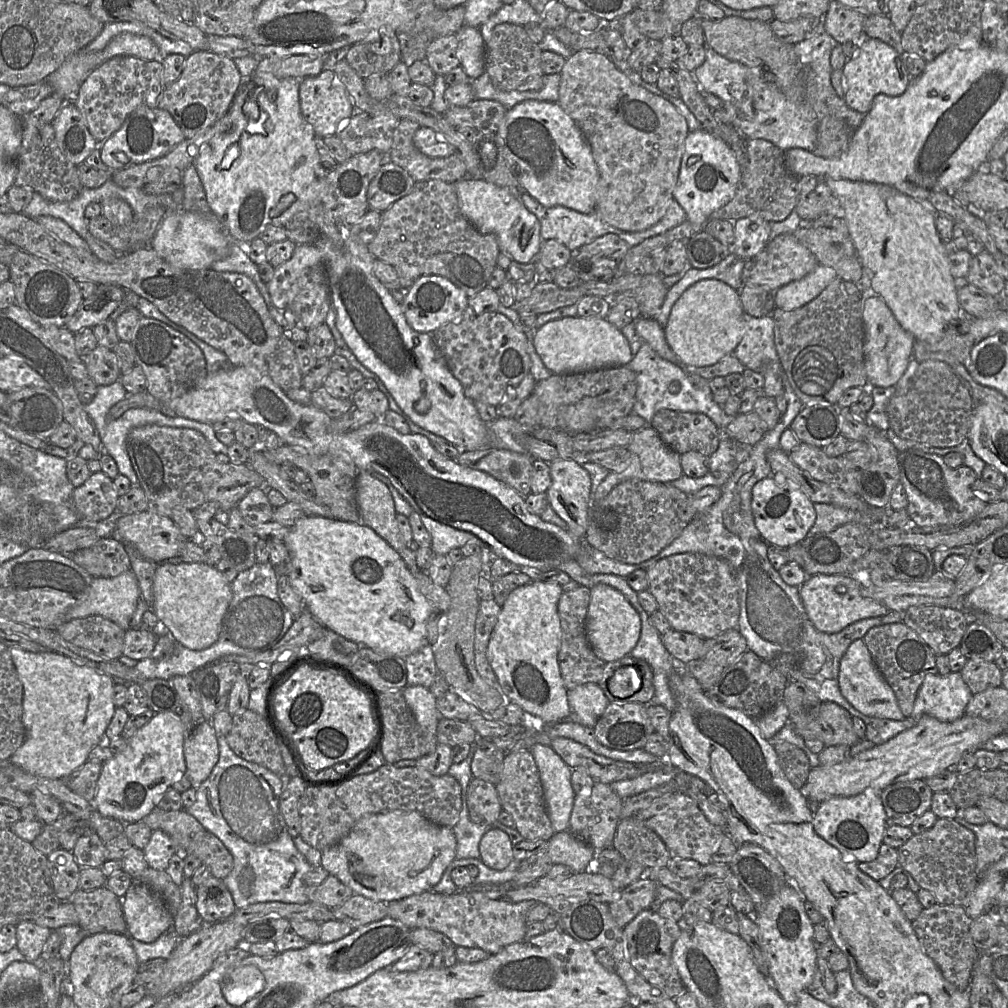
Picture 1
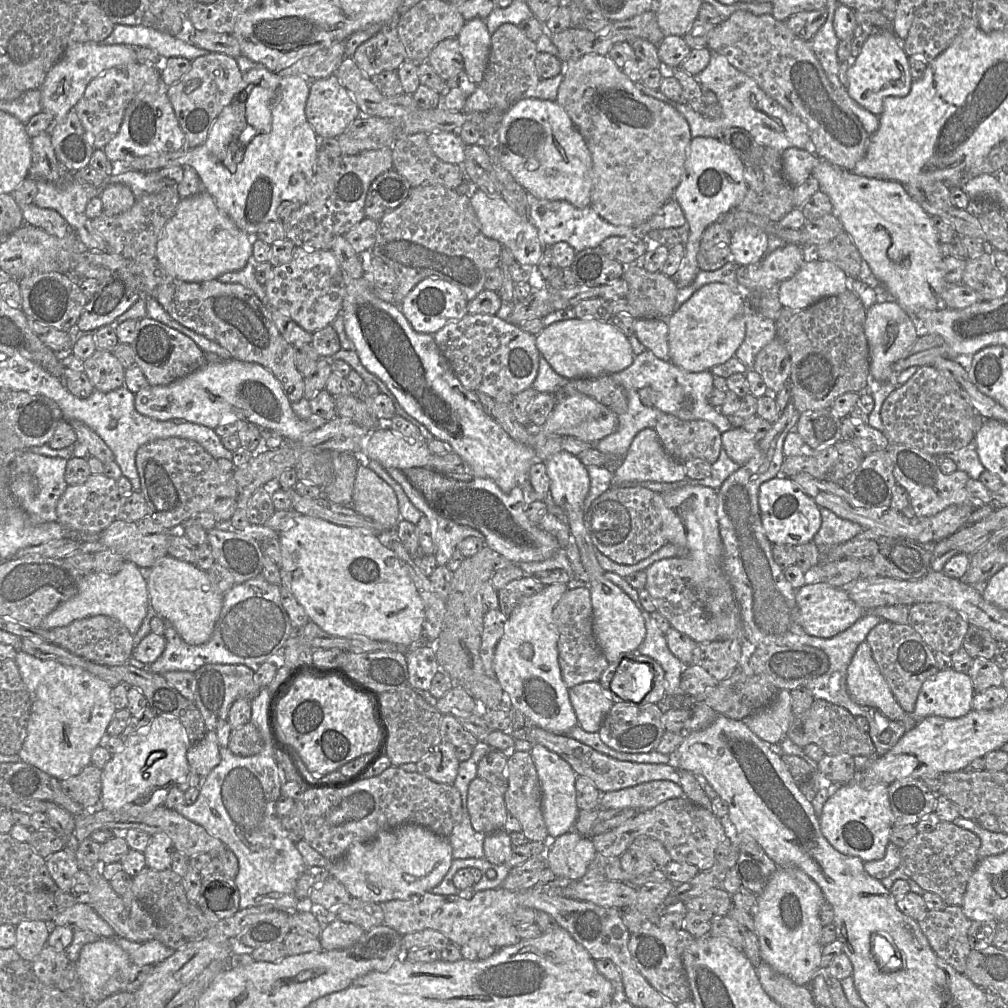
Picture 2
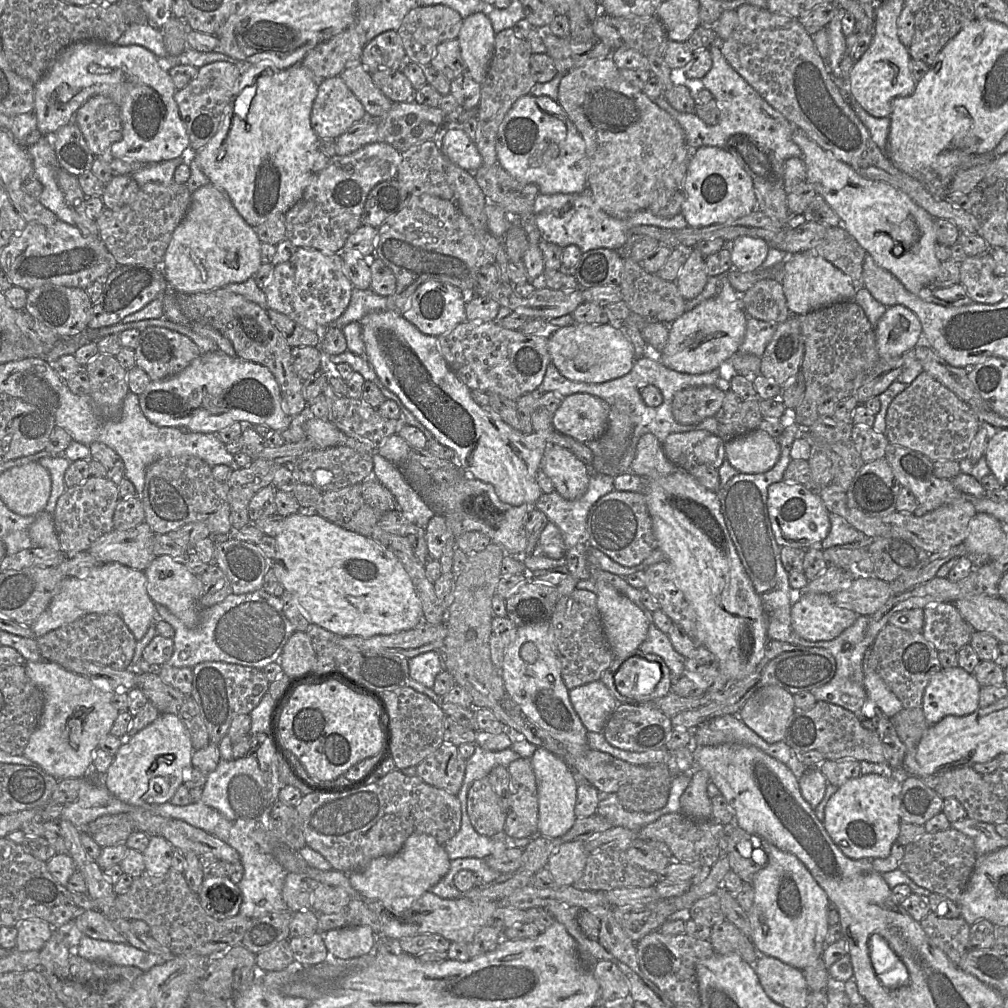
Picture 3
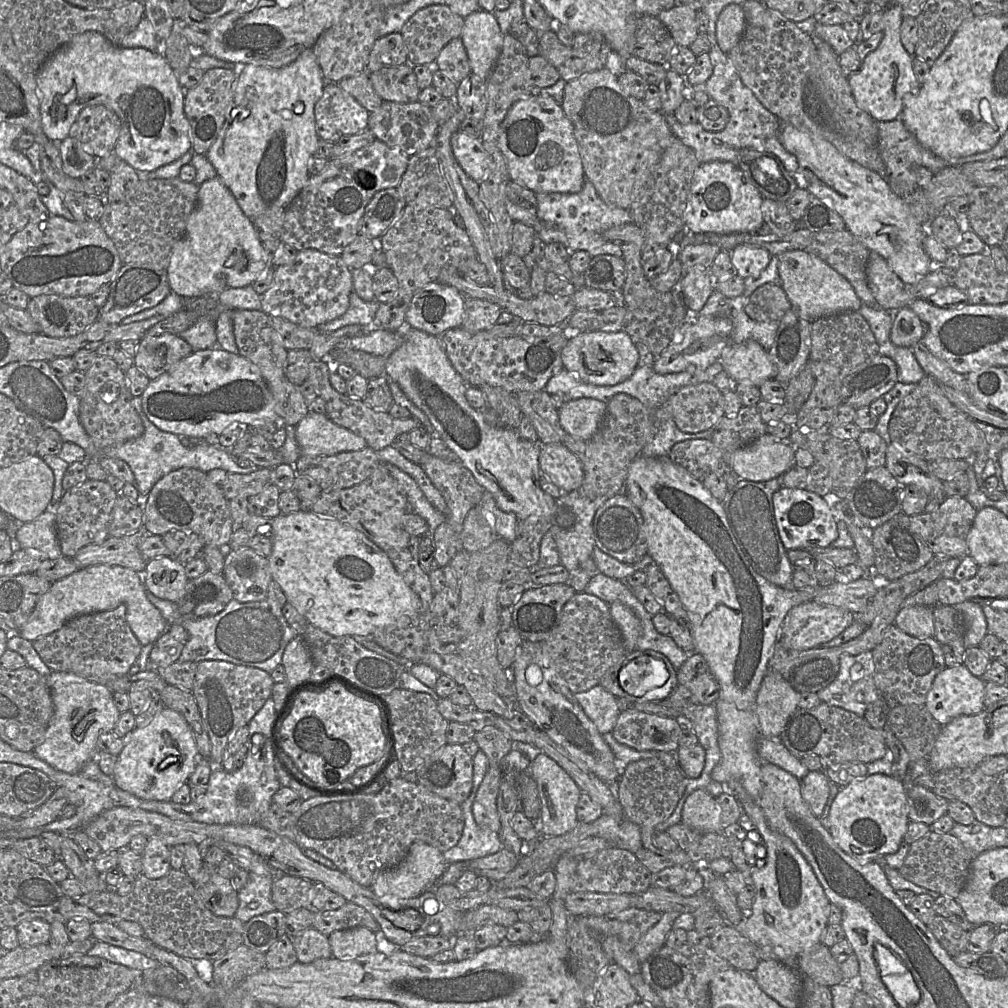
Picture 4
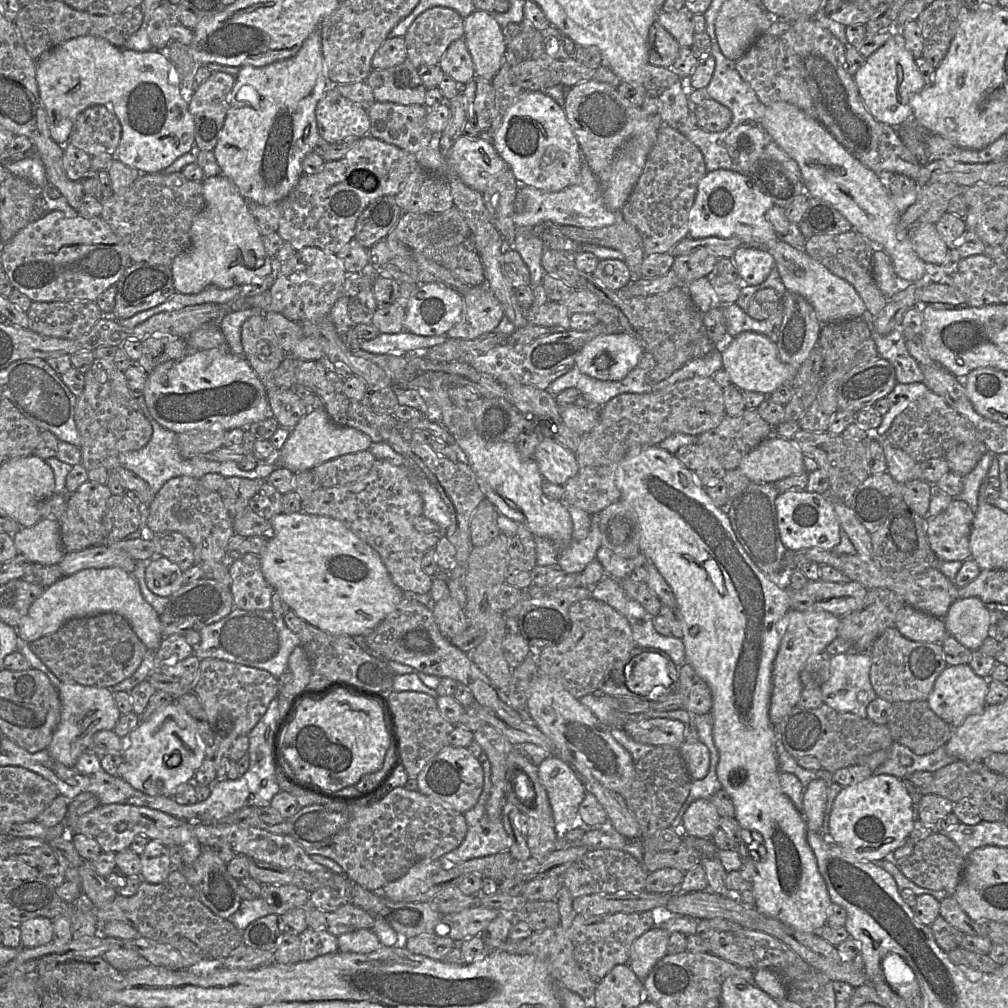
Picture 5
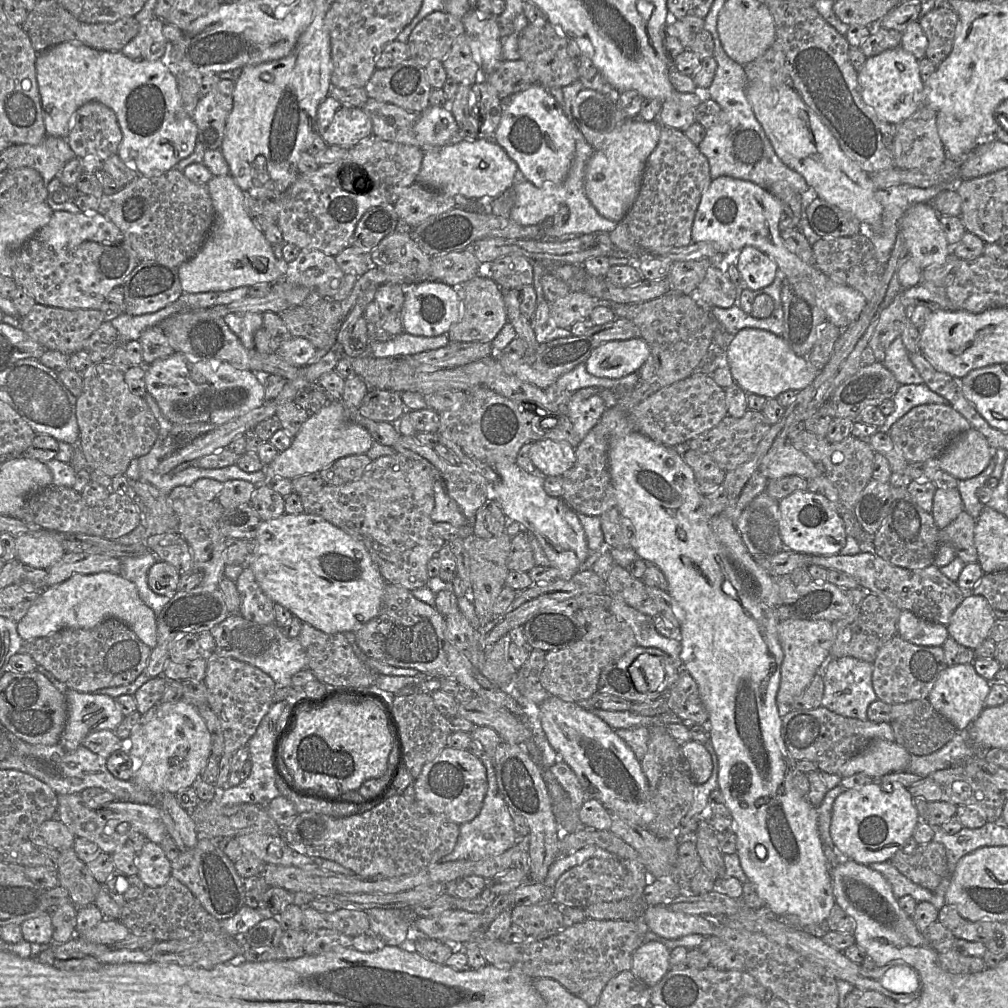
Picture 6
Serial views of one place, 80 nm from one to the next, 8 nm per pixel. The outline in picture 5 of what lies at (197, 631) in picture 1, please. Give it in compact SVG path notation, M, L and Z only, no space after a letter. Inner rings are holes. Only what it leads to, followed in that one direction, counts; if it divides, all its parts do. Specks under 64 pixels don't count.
M153 557L145 571L148 588L155 595L170 598L183 586L180 568L165 557Z

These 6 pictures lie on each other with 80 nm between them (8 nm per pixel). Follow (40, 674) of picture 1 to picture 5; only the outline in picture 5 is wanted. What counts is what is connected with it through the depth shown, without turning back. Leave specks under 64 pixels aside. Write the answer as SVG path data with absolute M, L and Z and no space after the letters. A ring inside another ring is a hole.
M61 683L58 694L61 702L61 715L47 751L63 765L72 767L81 753L90 749L91 740L96 732L114 729L121 712L109 688Z

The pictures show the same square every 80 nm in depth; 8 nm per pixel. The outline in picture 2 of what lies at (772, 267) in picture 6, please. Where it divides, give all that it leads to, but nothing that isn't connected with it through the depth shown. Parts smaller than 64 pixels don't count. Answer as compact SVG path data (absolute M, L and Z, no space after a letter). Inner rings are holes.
M745 226L732 234L732 260L740 266L758 262L768 248L768 235L756 226Z

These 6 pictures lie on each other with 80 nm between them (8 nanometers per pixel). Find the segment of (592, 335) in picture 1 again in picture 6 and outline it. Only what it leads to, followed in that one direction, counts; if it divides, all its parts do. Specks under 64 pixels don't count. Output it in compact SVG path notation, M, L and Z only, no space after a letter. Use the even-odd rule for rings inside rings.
M641 338L613 340L595 348L585 361L589 374L619 379L635 373L650 358L650 348Z

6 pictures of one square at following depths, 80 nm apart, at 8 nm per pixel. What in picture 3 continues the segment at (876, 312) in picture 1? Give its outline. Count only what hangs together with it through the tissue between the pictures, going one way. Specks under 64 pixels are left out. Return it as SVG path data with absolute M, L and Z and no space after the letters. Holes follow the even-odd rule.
M903 305L888 307L874 328L880 359L893 359L914 349L922 332L918 317Z

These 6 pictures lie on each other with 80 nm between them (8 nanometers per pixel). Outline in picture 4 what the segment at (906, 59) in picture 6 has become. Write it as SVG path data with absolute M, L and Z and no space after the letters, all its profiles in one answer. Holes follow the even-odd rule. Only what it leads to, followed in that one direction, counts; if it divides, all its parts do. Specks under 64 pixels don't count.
M893 1L882 9L883 38L879 46L865 57L859 69L848 77L848 81L859 108L877 121L891 121L901 119L903 96L906 93L917 94L921 83L913 70L913 56L906 51L900 39L902 4Z

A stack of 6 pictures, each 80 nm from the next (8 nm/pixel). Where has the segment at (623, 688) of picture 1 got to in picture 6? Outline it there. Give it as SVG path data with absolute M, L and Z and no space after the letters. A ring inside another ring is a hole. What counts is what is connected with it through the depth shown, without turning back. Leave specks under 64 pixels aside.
M665 652L664 655L669 662L667 666L663 658L651 654L639 655L630 665L629 673L638 691L649 694L656 688L664 688L664 695L671 691L679 670L673 665L671 657Z

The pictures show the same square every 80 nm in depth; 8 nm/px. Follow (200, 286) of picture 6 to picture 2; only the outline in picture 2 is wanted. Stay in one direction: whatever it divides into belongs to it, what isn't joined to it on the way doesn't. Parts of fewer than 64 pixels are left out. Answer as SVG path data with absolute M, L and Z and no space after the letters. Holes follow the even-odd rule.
M205 190L182 199L174 215L164 226L156 244L156 258L174 278L185 282L203 282L218 279L227 272L239 271L252 261L254 237L239 229L236 224L216 205L213 197Z

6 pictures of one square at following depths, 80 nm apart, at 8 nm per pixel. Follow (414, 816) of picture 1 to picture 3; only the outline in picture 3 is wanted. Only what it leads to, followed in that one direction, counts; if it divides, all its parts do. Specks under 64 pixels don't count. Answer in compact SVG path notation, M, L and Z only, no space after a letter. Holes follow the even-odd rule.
M413 833L396 854L375 858L364 869L349 873L348 877L352 887L366 901L419 897L446 875L450 862L444 845L433 836Z

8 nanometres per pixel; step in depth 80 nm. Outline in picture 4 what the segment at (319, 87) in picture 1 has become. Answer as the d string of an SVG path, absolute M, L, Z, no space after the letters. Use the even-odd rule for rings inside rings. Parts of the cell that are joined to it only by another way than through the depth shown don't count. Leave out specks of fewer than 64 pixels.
M326 82L323 94L314 107L315 126L319 139L336 143L342 136L357 134L368 129L369 112L351 95L341 89L338 83Z

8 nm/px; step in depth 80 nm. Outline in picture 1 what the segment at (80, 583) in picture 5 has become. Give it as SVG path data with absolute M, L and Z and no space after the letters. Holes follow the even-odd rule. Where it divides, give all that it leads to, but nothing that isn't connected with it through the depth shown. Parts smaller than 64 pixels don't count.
M131 569L112 578L93 577L86 599L67 612L65 622L99 615L127 631L140 598L138 580Z

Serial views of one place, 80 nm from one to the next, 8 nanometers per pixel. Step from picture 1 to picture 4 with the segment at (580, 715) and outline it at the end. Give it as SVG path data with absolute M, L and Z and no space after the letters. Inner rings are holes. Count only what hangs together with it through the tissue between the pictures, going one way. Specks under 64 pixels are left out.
M601 684L587 691L576 693L574 697L601 734L613 731L620 714L617 697Z

